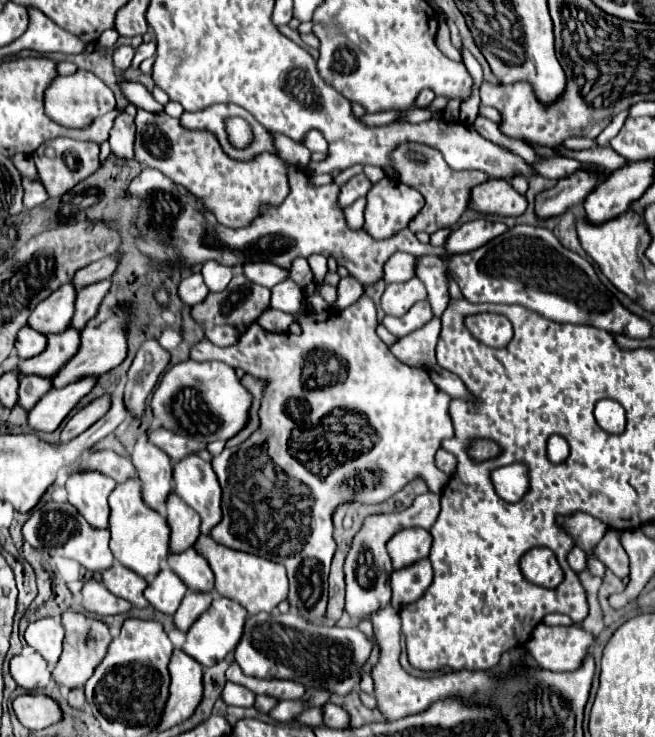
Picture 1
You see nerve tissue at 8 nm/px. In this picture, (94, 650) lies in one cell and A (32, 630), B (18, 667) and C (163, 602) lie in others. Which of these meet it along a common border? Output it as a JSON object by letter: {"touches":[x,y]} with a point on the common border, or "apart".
{"A":{"touches":[63,641]},"B":{"touches":[52,674]},"C":"apart"}

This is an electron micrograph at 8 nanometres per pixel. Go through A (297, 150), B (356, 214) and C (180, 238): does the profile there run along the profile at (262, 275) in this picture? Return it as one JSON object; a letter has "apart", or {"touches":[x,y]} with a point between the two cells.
{"A":"apart","B":"apart","C":{"touches":[266,262]}}

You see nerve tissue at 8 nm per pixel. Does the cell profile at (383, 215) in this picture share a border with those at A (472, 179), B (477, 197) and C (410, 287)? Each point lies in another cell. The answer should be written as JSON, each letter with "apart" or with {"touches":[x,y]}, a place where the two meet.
{"A":{"touches":[418,191]},"B":"apart","C":"apart"}

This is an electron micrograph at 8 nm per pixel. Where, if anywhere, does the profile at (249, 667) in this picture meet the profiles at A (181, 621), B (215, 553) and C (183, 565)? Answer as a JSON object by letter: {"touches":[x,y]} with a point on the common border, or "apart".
{"A":"apart","B":{"touches":[262,613]},"C":"apart"}

